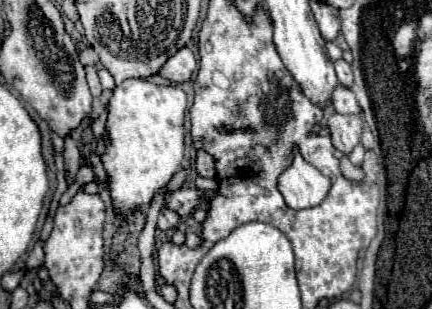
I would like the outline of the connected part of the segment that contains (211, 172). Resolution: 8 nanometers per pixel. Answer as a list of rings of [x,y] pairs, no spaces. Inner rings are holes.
[[[198,150],[198,156],[196,156],[196,172],[204,178],[216,178],[216,168],[214,168],[214,158],[204,152],[204,150]]]

